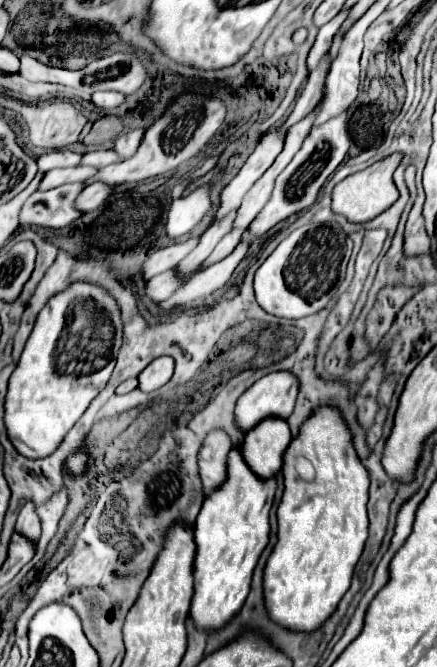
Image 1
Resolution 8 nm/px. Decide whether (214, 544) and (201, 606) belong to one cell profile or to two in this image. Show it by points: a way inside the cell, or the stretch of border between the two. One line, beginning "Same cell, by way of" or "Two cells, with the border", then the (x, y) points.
Same cell, by way of (206, 575)

